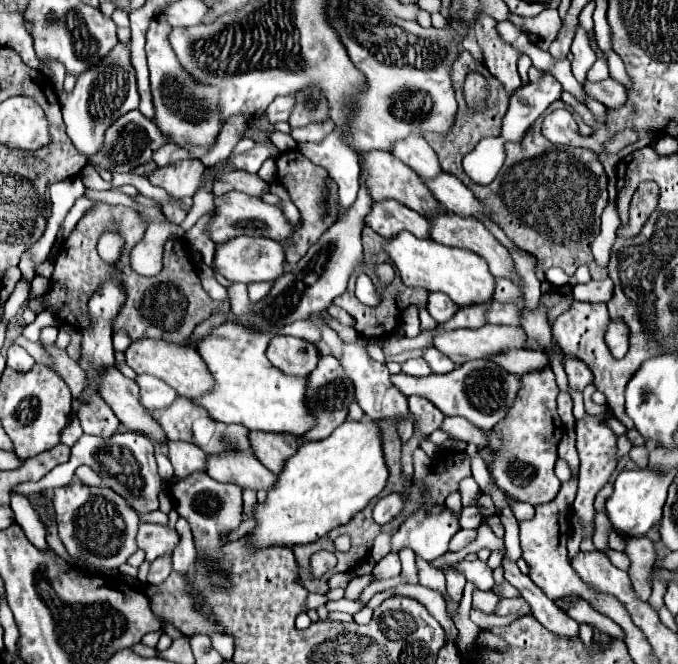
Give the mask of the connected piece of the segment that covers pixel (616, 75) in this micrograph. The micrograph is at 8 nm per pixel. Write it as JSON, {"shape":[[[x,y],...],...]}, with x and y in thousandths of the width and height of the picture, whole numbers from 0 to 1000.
{"shape":[[[909,78],[894,81],[894,87],[897,87],[897,99],[900,99],[900,117],[909,120],[912,127],[917,127],[923,136],[929,136],[932,133],[932,123],[929,123],[929,114],[926,114],[923,102],[920,102],[917,87]]]}

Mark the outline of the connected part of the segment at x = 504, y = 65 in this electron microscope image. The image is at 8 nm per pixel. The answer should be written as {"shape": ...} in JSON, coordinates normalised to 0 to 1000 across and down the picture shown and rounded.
{"shape":[[[705,21],[702,33],[699,33],[699,48],[702,48],[702,60],[705,69],[714,78],[714,96],[723,105],[726,114],[732,114],[746,136],[758,139],[761,133],[770,130],[764,105],[761,105],[761,93],[770,84],[767,75],[761,75],[758,69],[746,66],[735,48],[732,48],[732,30],[720,21]]]}

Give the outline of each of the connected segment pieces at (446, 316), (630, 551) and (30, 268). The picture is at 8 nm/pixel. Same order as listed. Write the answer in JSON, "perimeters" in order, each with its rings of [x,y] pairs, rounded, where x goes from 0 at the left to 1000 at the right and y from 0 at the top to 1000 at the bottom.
{"perimeters":[[[[634,443],[628,464],[646,488],[664,482],[676,470],[676,461],[670,461],[670,455],[664,455],[664,449],[658,449],[658,443]]],[[[929,810],[926,822],[923,822],[923,834],[932,846],[926,864],[932,873],[935,892],[941,895],[941,901],[947,901],[953,907],[962,892],[956,870],[962,864],[962,849],[968,846],[965,816],[959,816],[956,810]]],[[[37,378],[31,384],[27,402],[31,407],[32,417],[37,419],[44,428],[52,416],[52,410],[50,410],[50,393],[46,389],[46,384],[41,378]]]]}

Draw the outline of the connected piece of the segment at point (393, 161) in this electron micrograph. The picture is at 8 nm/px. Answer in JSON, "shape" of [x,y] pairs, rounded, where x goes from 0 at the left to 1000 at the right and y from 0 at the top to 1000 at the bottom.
{"shape":[[[549,226],[537,232],[537,274],[546,283],[549,298],[558,304],[563,304],[566,298],[581,298],[584,304],[593,304],[596,310],[605,310],[605,316],[617,316],[617,322],[622,322],[625,328],[634,331],[634,322],[640,322],[640,316],[652,316],[655,310],[649,304],[643,304],[640,292],[634,292],[634,286],[628,286],[625,271],[611,262],[611,256],[605,256],[596,244],[587,244],[587,238],[581,238],[575,229],[560,229],[560,226]]]}

